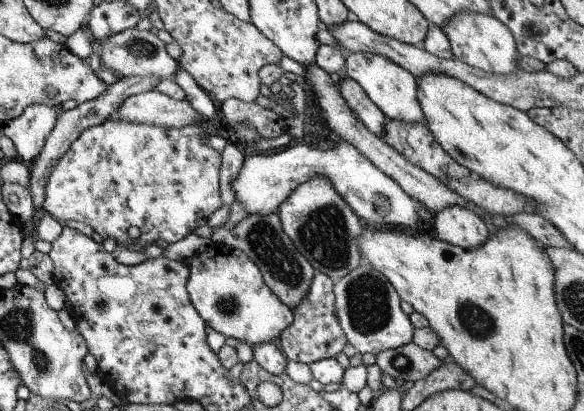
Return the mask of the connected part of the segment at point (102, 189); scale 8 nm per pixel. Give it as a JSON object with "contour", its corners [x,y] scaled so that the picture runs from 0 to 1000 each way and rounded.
{"contour":[[[202,282],[144,316],[87,411],[72,518],[84,521],[104,547],[113,538],[149,547],[176,584],[197,582],[202,596],[238,591],[250,601],[267,594],[271,582],[301,591],[337,552],[354,547],[365,518],[382,501],[375,445],[380,372],[361,358],[354,338],[358,316],[344,302],[307,311],[224,299]]]}

